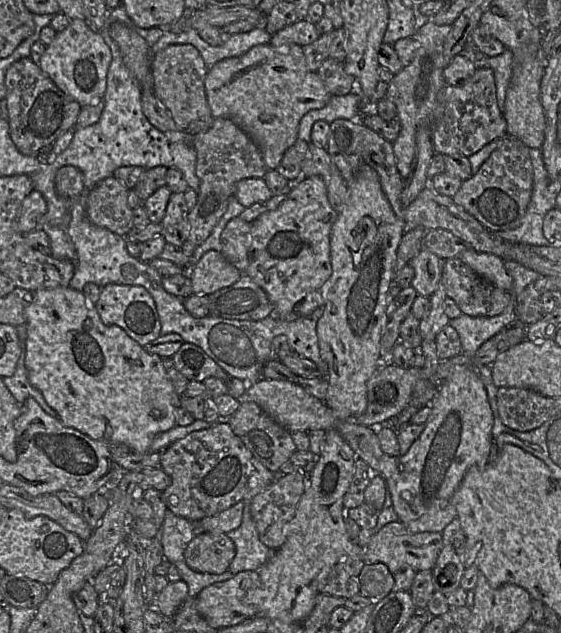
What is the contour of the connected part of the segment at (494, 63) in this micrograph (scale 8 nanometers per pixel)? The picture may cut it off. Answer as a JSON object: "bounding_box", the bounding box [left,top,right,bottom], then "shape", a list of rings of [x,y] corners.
{"bounding_box":[475,48,514,115],"shape":[[[506,48],[503,53],[495,57],[486,57],[482,52],[476,51],[475,58],[476,60],[483,59],[483,66],[492,69],[495,79],[497,105],[504,115],[505,99],[512,76],[514,61],[512,51]]]}

